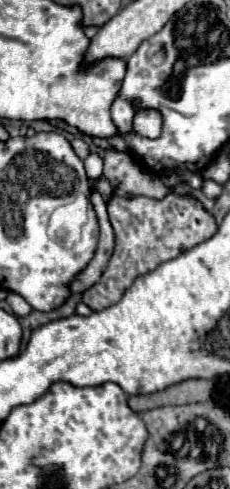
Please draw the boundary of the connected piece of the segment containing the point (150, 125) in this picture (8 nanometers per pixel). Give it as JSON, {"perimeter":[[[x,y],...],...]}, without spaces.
{"perimeter":[[[138,111],[134,117],[134,131],[144,137],[158,137],[162,131],[162,117],[158,111]]]}

